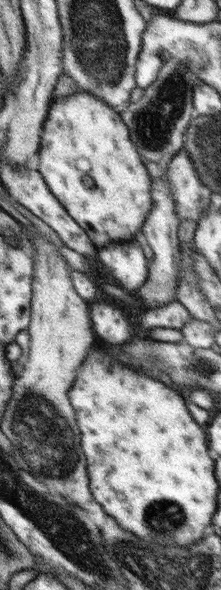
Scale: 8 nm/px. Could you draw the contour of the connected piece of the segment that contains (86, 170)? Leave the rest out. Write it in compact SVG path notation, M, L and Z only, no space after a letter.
M77 90L66 98L51 100L47 119L42 126L39 172L70 217L88 234L98 250L109 243L135 239L153 206L150 191L152 178L130 141L128 127L122 123L118 112L91 93Z

